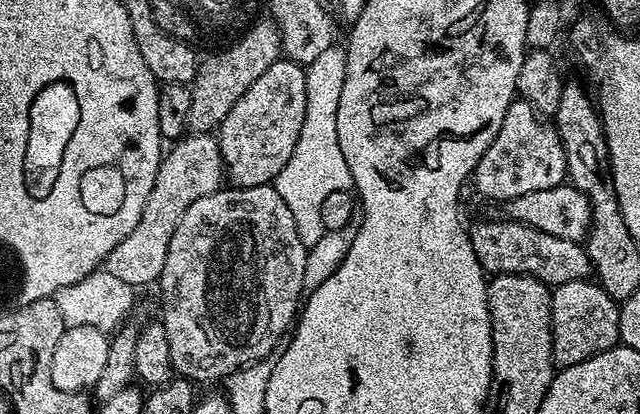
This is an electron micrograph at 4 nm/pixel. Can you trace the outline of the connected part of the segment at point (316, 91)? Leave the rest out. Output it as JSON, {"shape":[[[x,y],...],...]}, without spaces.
{"shape":[[[334,46],[323,50],[315,62],[305,68],[307,82],[307,110],[303,118],[303,127],[299,130],[299,142],[295,142],[295,150],[291,150],[291,158],[287,158],[287,166],[279,170],[275,187],[279,198],[287,202],[287,210],[291,210],[291,218],[295,218],[295,230],[299,230],[299,238],[305,243],[306,249],[315,246],[324,234],[323,217],[319,210],[323,210],[323,202],[330,194],[347,192],[353,188],[351,166],[347,166],[347,158],[343,158],[343,150],[339,146],[339,97],[343,94],[343,78],[347,78],[347,58],[345,48]]]}

